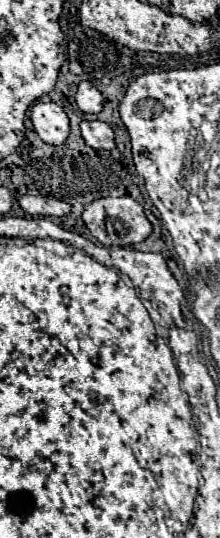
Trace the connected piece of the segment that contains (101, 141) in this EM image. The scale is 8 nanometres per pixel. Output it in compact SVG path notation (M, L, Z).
M84 120L80 122L84 142L94 150L112 150L114 148L114 132L102 120Z

